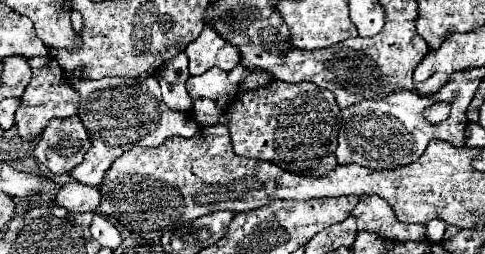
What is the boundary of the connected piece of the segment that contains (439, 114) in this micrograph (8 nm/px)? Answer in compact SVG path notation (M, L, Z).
M434 102L432 106L428 106L428 108L424 110L424 116L426 116L426 120L428 120L430 124L440 124L440 122L444 122L444 120L448 118L448 114L450 114L448 102Z

